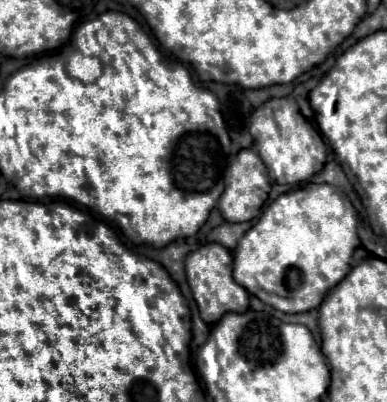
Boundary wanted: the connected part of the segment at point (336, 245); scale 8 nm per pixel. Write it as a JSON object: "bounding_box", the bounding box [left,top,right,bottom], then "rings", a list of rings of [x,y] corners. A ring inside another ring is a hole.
{"bounding_box":[234,183,360,313],"rings":[[[306,183],[298,189],[282,193],[260,215],[256,225],[244,233],[234,249],[234,281],[262,303],[284,313],[304,313],[318,309],[324,295],[334,289],[350,271],[350,259],[360,245],[356,233],[356,211],[346,195],[332,185]]]}

